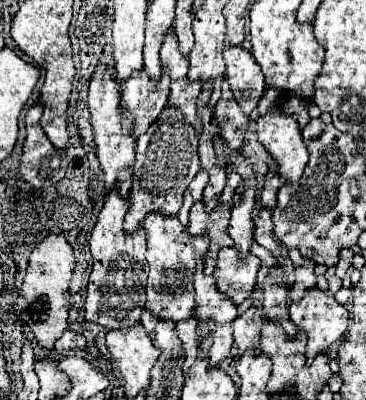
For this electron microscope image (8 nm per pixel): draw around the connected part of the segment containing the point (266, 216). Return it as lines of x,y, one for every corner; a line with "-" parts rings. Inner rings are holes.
261,209
257,221
255,221
255,241
271,251
273,255
279,253
281,247
277,247
277,239
273,239
273,221
271,221
271,211

